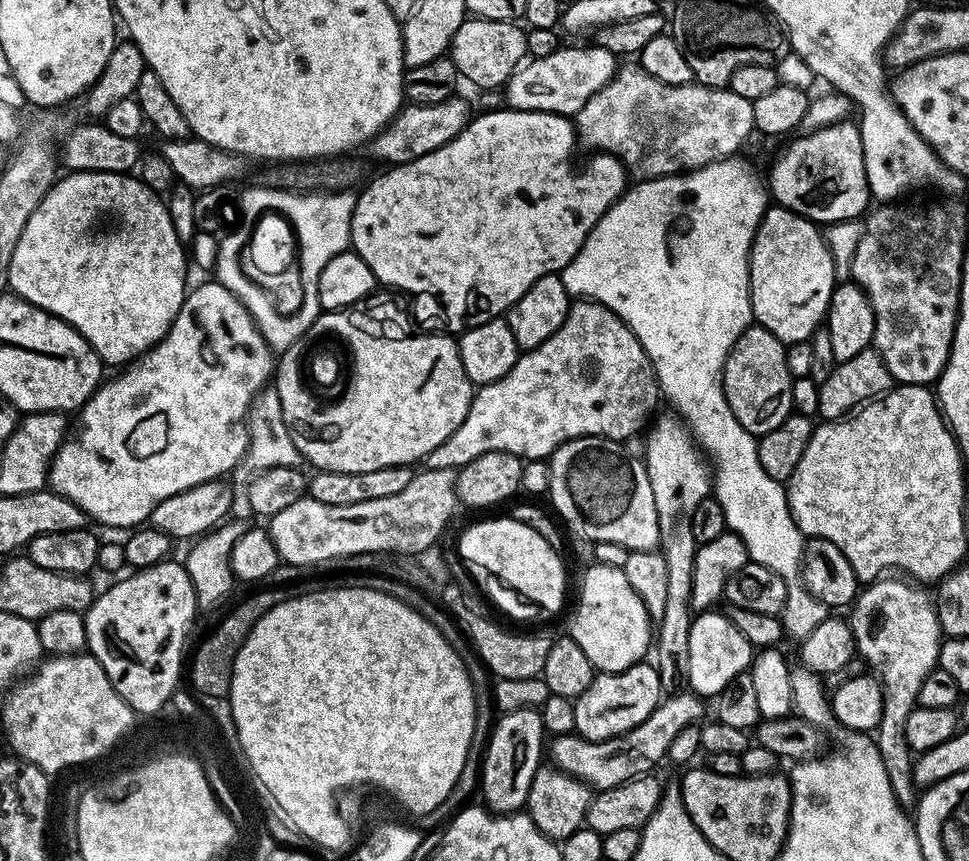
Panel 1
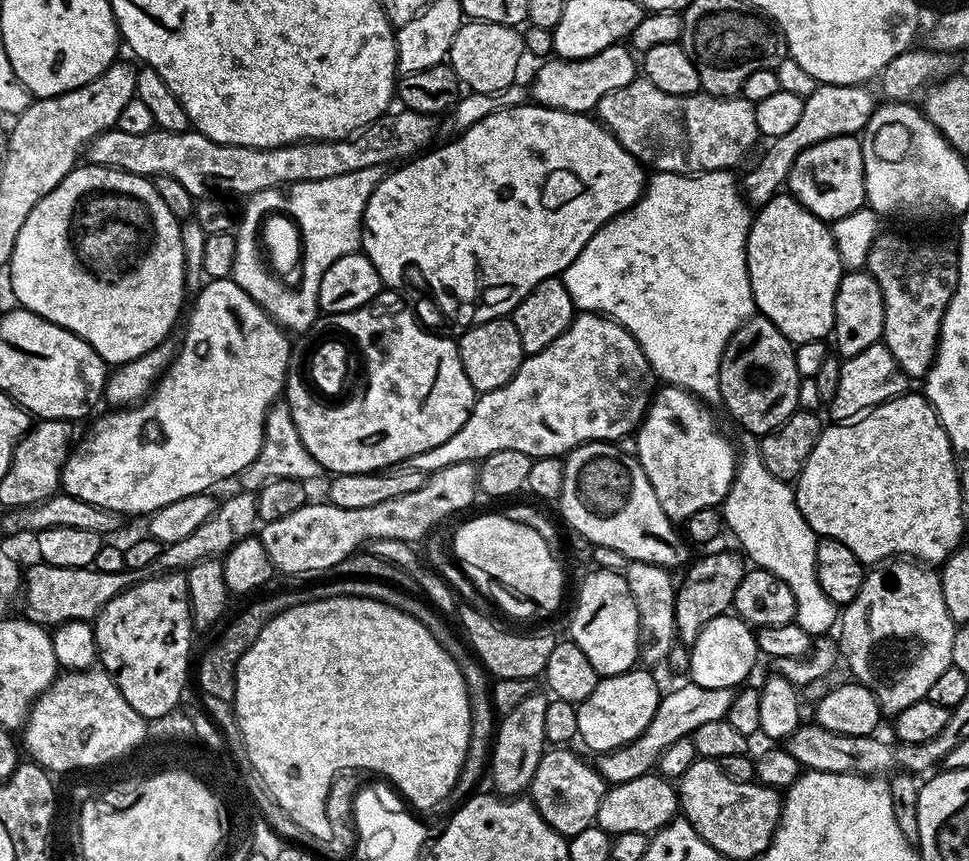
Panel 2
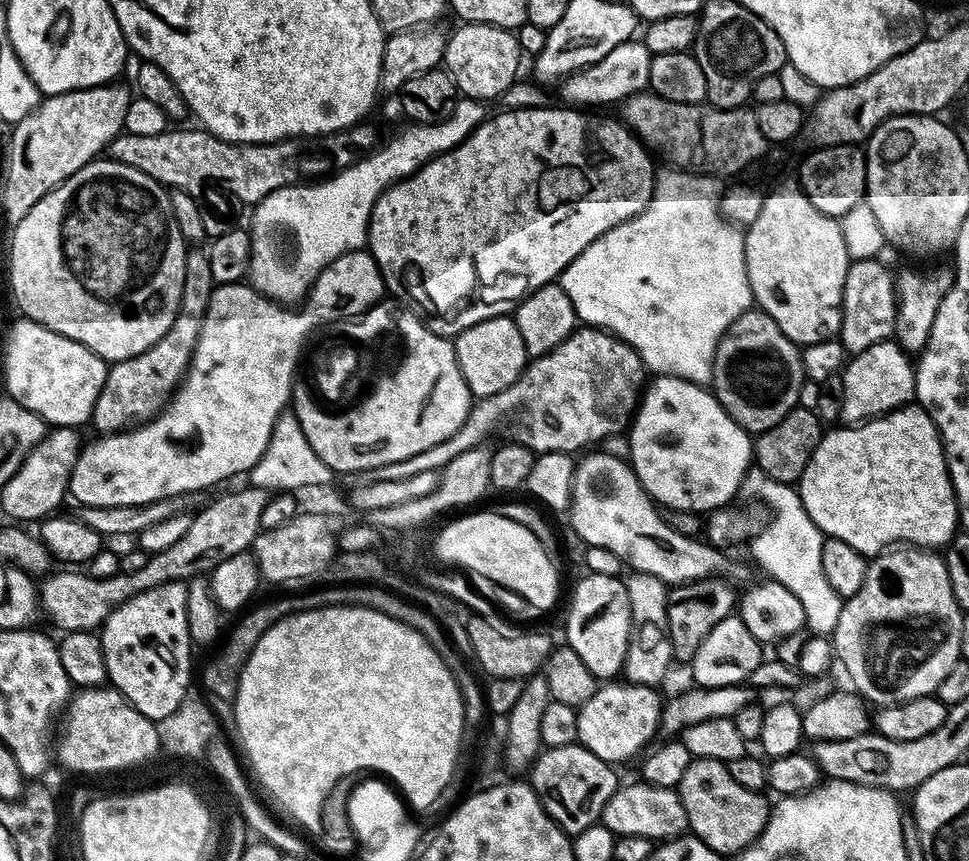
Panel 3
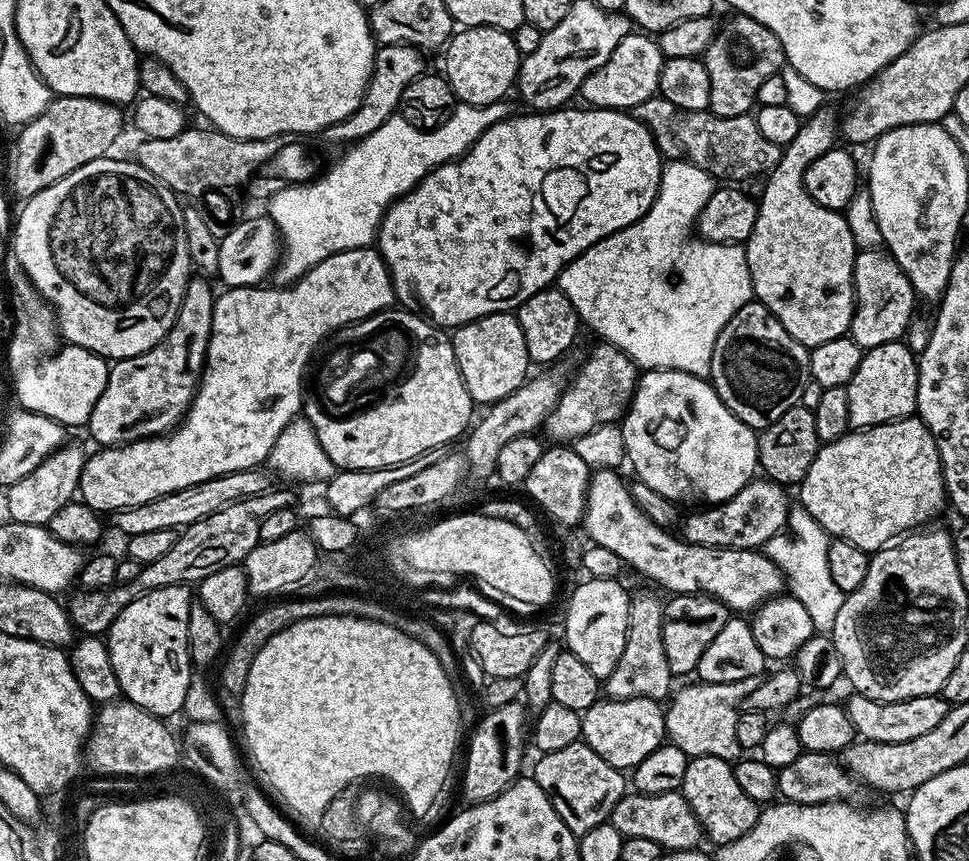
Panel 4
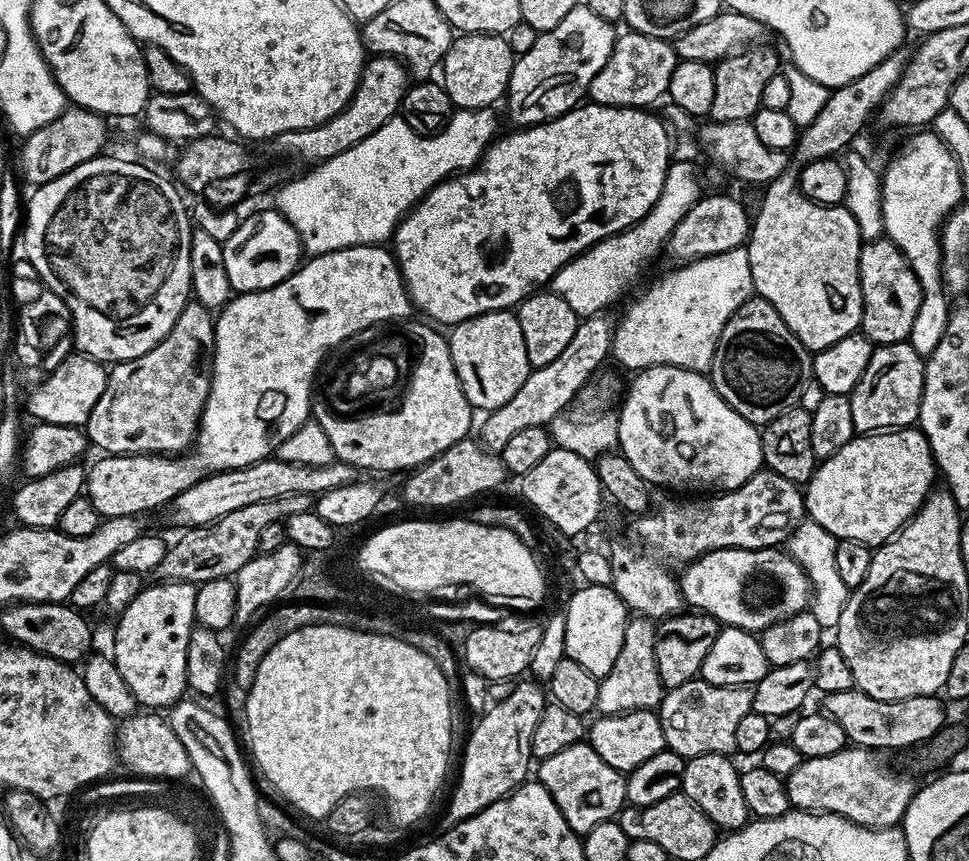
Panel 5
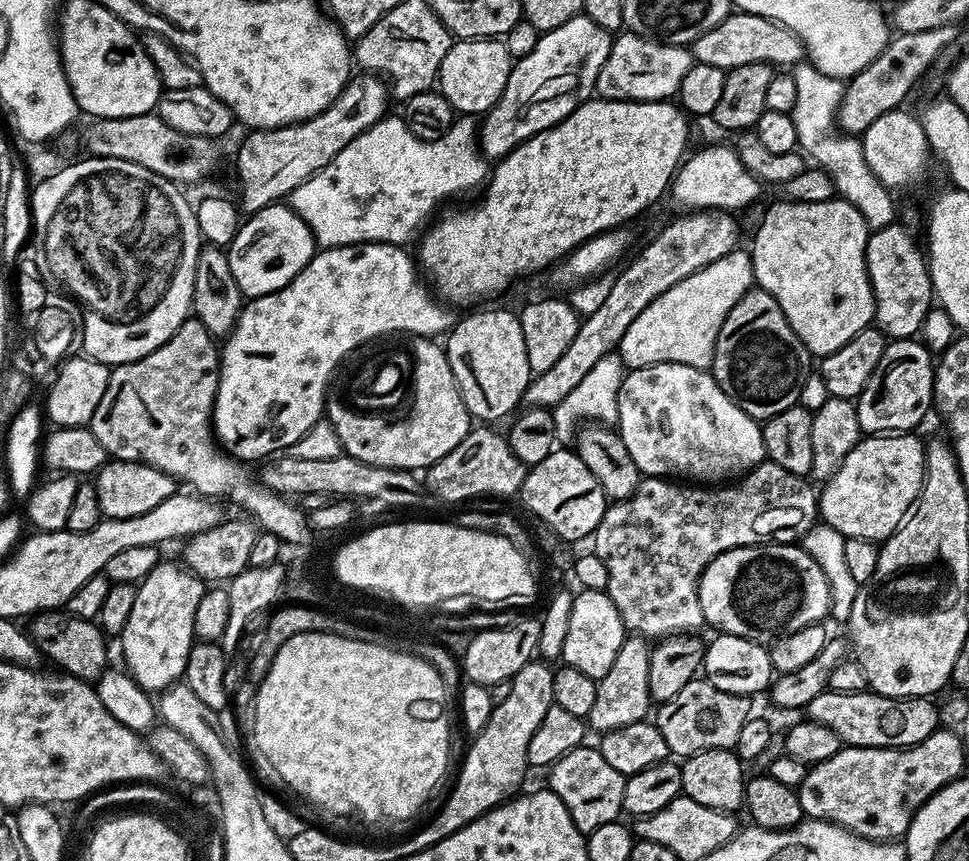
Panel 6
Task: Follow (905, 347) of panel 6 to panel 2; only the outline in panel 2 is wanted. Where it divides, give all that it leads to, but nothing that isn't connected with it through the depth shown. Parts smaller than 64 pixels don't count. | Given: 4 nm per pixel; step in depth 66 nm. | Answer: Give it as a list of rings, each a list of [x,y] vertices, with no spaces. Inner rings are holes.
[[[883,342],[866,346],[862,354],[854,354],[841,363],[838,390],[834,390],[834,398],[827,405],[828,412],[833,421],[851,422],[871,412],[882,402],[893,400],[895,396],[903,396],[909,388],[910,377],[901,370],[894,354],[890,354]]]

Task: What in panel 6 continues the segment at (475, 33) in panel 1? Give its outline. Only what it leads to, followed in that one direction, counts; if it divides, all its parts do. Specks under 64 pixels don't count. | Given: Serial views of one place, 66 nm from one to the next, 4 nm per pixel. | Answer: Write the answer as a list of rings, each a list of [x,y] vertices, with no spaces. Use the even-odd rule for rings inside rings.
[[[457,39],[450,46],[446,58],[442,58],[438,90],[446,98],[446,102],[450,102],[453,113],[479,117],[481,114],[487,114],[498,102],[502,90],[506,90],[513,63],[514,59],[508,53],[503,39]]]

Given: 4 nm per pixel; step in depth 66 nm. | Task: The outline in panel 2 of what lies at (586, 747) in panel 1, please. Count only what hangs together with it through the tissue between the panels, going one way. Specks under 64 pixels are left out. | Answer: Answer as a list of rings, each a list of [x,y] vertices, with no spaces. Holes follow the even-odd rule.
[[[691,682],[680,684],[669,692],[667,689],[660,697],[654,718],[650,718],[650,726],[646,726],[646,730],[642,730],[642,734],[629,744],[615,748],[613,752],[599,753],[595,757],[594,766],[609,785],[630,782],[630,778],[642,778],[659,765],[666,746],[678,742],[678,738],[692,736],[700,726],[706,723],[725,719],[730,702],[734,702],[735,697],[736,692],[733,689],[703,688]]]

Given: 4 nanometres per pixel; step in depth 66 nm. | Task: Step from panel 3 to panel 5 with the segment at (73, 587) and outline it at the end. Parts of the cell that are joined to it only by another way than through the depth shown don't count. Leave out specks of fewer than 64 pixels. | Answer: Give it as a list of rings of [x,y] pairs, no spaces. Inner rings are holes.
[[[290,494],[287,498],[274,498],[270,502],[254,502],[254,506],[242,506],[226,518],[201,528],[190,528],[179,533],[180,537],[169,547],[154,571],[157,581],[174,584],[201,585],[218,578],[232,578],[250,558],[257,555],[260,535],[265,526],[287,521],[290,516],[313,511],[314,497],[310,494]]]

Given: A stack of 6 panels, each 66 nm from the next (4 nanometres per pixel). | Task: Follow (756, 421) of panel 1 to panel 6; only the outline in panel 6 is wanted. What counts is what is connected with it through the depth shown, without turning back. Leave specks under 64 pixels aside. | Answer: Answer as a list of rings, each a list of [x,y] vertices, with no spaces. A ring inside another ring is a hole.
[[[753,286],[746,294],[742,294],[742,298],[738,298],[734,310],[726,314],[726,322],[722,322],[722,330],[718,330],[710,371],[718,386],[722,386],[722,390],[739,408],[746,410],[746,414],[753,416],[757,422],[763,422],[774,414],[782,414],[782,410],[800,403],[802,382],[806,382],[813,368],[814,357],[800,341],[798,334],[794,334],[790,322],[786,322],[782,306],[778,306],[778,302],[774,302],[774,298],[766,290]]]

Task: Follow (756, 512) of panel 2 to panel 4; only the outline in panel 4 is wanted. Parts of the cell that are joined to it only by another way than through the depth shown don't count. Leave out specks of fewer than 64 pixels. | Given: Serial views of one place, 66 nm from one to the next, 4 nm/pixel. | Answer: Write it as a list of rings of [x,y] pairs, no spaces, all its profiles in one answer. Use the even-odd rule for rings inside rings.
[[[796,506],[788,513],[786,530],[770,538],[766,545],[766,555],[780,567],[787,591],[798,602],[802,602],[802,606],[806,606],[813,629],[820,634],[831,633],[834,618],[838,618],[838,610],[842,610],[846,595],[838,590],[830,574],[830,561],[826,558],[829,539],[825,528],[805,508]]]

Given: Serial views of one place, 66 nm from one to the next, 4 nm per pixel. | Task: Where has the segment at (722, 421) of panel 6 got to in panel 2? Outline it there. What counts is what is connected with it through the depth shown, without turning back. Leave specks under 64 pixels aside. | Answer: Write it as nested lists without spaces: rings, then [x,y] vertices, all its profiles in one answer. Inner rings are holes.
[[[664,386],[653,395],[648,406],[648,413],[640,422],[636,438],[636,461],[642,466],[646,478],[650,478],[650,486],[654,486],[654,494],[658,494],[658,502],[662,510],[673,522],[686,522],[690,514],[698,514],[698,510],[706,510],[723,505],[736,476],[737,449],[720,433],[718,425],[712,421],[707,407],[684,388]]]

